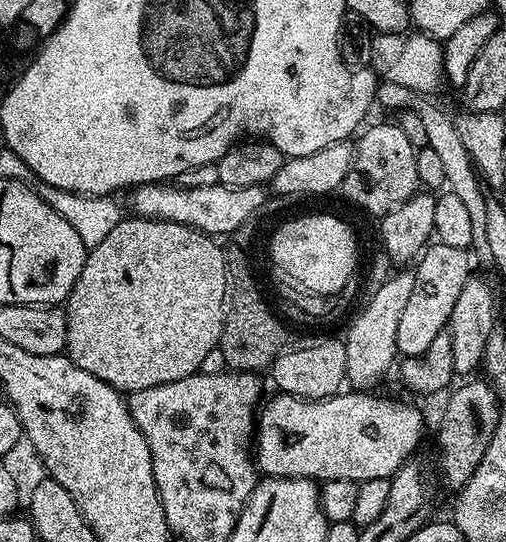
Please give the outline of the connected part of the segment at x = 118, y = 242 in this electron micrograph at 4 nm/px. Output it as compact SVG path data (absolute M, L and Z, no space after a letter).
M123 217L115 228L110 230L109 235L105 237L96 247L90 248L87 253L87 260L81 269L81 273L77 277L77 281L73 285L73 289L65 300L65 310L67 312L67 345L65 354L67 358L71 359L81 369L85 369L85 373L93 373L93 377L101 377L101 381L105 381L111 387L115 388L120 393L130 393L133 391L140 391L141 389L153 389L157 385L165 385L169 381L181 381L185 377L196 374L198 372L201 361L205 361L205 356L209 354L209 349L219 346L219 338L223 332L223 316L227 305L227 252L221 246L219 248L220 240L218 238L206 235L204 231L197 230L196 227L190 227L184 223L174 223L173 221L165 221L164 219L144 219L142 217Z

